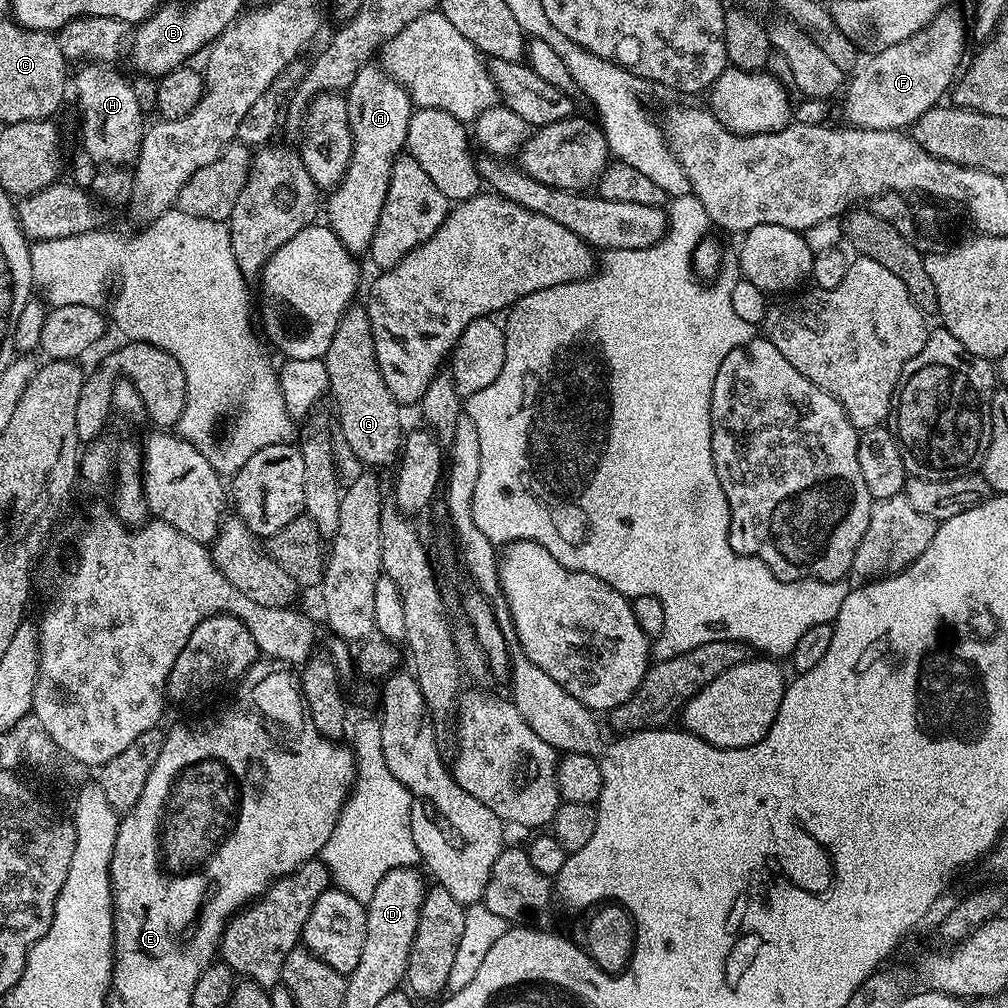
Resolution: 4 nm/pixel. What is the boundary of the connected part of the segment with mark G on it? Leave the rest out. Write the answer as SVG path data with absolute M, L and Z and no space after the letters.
M354 302L342 314L338 322L338 330L334 330L334 338L330 338L330 346L322 357L328 375L328 391L330 400L336 403L336 420L340 423L340 436L344 439L343 447L355 454L361 465L372 470L381 470L387 464L395 465L402 452L402 431L400 432L401 405L390 394L386 382L382 382L382 374L378 370L374 354L372 327L368 318L368 309L363 303Z

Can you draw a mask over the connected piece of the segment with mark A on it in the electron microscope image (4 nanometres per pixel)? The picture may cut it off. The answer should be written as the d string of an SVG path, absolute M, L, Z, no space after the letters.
M369 62L350 82L346 89L348 101L348 121L350 122L350 134L352 135L352 153L350 162L346 166L346 174L339 184L327 193L328 196L328 220L327 227L338 234L338 242L346 246L346 250L353 256L363 257L372 246L374 230L378 230L378 214L382 214L382 206L386 202L386 190L390 190L390 174L397 156L405 151L407 142L407 127L414 111L412 97L404 87L391 76L387 75L383 68Z

